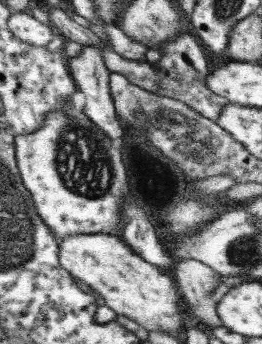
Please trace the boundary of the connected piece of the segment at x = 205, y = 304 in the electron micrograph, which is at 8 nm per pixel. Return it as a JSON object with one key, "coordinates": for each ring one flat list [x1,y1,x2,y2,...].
{"coordinates":[[194,259,177,261,172,273,183,299,193,307,199,325,204,328,223,327,218,312,218,303,223,294,217,293,223,276,210,265]]}

